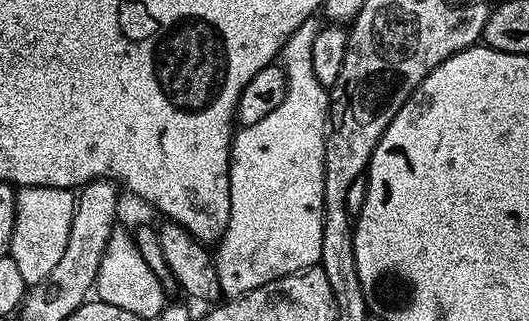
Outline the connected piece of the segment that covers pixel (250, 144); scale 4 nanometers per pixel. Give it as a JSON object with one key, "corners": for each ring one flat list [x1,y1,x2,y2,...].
{"corners":[[314,20,303,22,288,37,279,57,279,64,285,71,285,94,279,104,272,109,259,123,241,125,233,134,233,148,229,151,231,162,231,180,233,183,233,206,231,207,231,219,227,223,227,231,221,240,215,245,215,260,218,271,219,283,222,294,226,298,241,297,244,293,250,293,255,287,271,283,280,277,287,277,291,273,300,273,302,269,312,269,321,260,323,251,323,219,325,218,325,200,323,199,323,183,325,182,325,135,329,124,329,103,331,93,323,83,319,83,318,76,314,72,312,63,312,46,318,31,318,24]]}

